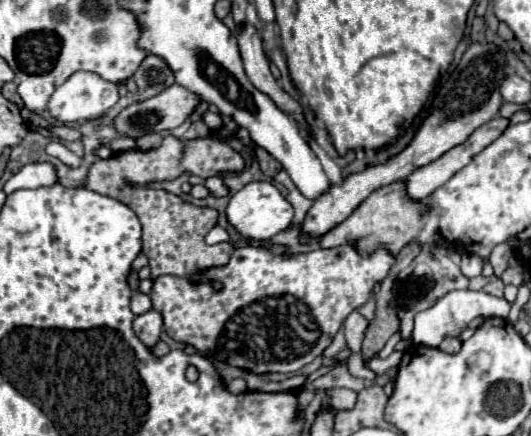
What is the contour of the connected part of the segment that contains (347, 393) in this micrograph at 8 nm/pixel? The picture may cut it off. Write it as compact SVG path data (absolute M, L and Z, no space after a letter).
M330 389L328 395L336 401L338 409L352 409L356 405L356 393L350 389Z

